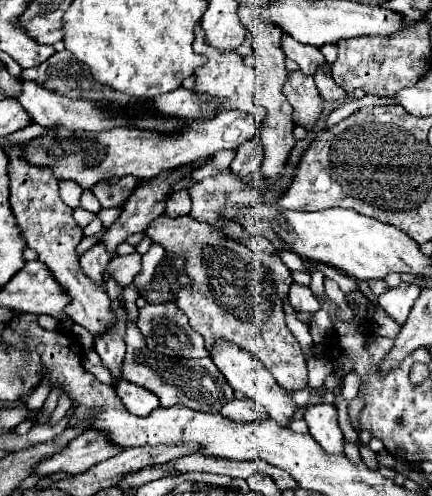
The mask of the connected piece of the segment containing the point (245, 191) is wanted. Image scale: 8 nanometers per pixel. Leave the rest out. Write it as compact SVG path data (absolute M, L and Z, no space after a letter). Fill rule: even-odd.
M222 173L222 175L216 175L216 177L206 177L204 181L196 183L190 189L190 197L192 197L190 215L194 219L210 223L218 229L220 229L218 211L224 205L246 205L246 207L252 205L254 207L254 205L264 203L264 199L260 197L258 191L244 185L242 181L238 181L230 173Z

